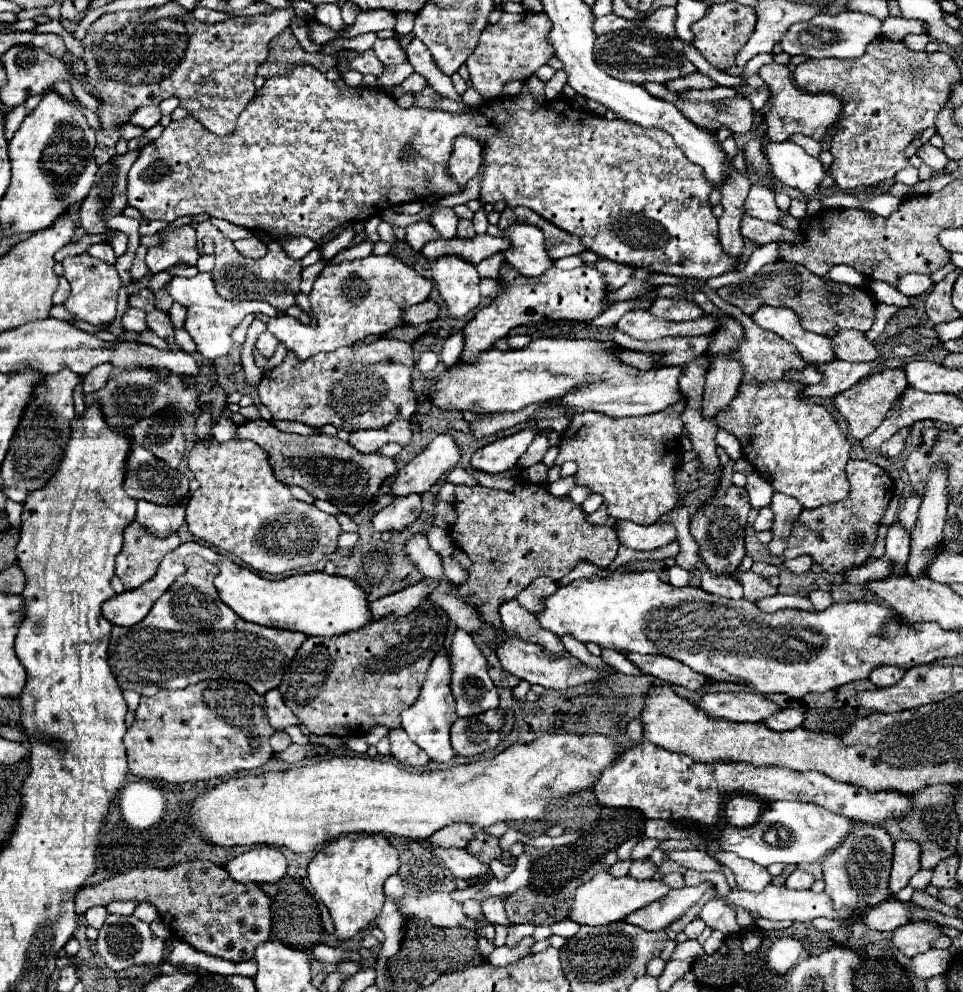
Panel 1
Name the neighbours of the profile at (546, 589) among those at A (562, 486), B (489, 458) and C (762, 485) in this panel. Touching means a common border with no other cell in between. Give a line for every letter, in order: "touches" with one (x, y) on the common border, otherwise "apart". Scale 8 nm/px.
A: apart
B: apart
C: apart

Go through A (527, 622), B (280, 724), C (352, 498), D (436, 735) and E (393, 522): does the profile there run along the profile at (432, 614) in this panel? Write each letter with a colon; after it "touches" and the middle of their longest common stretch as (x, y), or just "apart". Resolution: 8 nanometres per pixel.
A: apart
B: touches (288, 706)
C: apart
D: touches (420, 690)
E: apart

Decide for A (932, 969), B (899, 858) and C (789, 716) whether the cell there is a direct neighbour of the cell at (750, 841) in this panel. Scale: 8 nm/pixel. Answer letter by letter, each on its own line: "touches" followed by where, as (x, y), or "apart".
A: apart
B: apart
C: apart

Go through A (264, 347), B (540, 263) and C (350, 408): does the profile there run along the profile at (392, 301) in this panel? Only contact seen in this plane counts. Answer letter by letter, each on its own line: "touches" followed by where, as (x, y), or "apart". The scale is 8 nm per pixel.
A: touches (273, 335)
B: apart
C: touches (317, 353)

